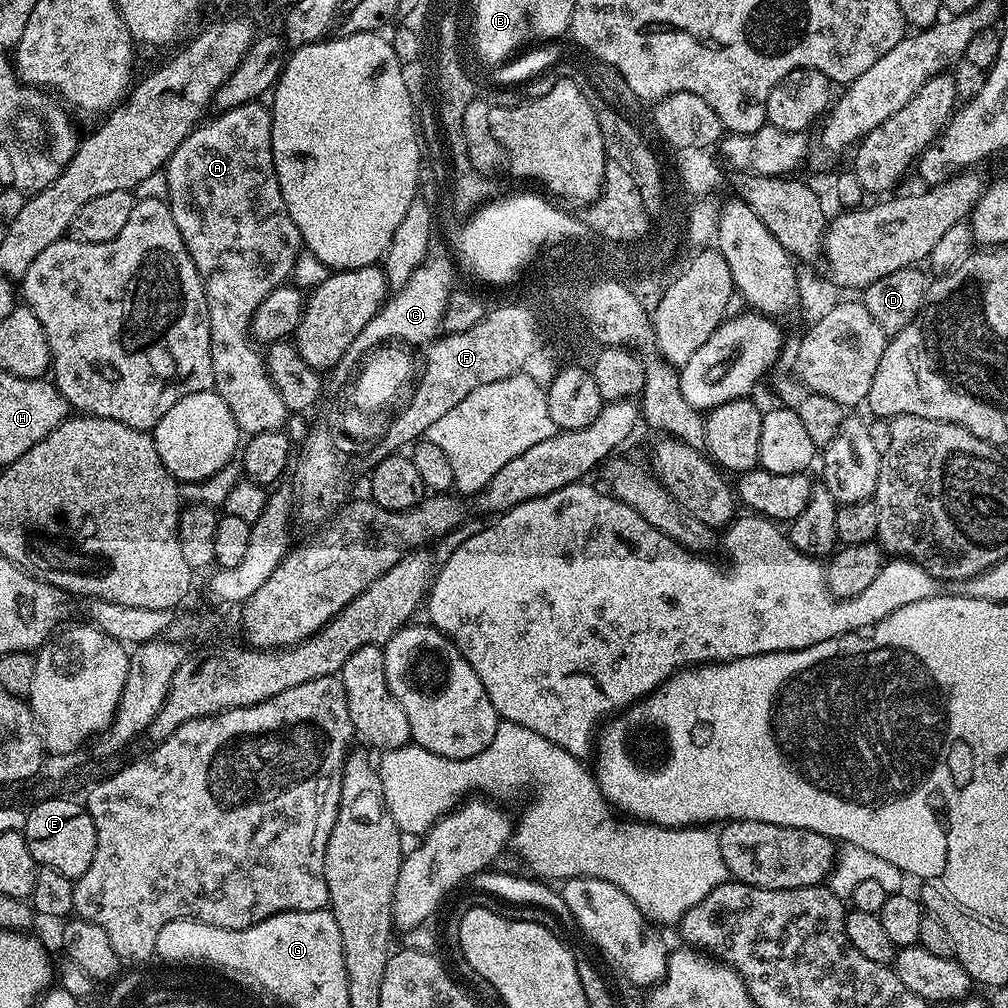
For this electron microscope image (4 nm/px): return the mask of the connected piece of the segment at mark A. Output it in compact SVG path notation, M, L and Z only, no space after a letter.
M253 102L242 106L234 106L233 108L223 109L219 114L216 114L220 116L214 117L213 120L211 118L205 119L181 142L178 150L174 150L174 154L168 159L167 165L163 169L166 186L168 187L167 206L174 214L174 222L178 222L178 234L182 234L182 238L186 242L186 250L198 270L200 281L204 284L206 306L210 318L210 358L214 362L214 390L223 398L226 406L230 406L230 414L234 414L234 422L238 422L240 431L245 437L254 434L266 434L266 430L281 431L285 427L284 423L290 419L286 402L282 402L282 394L278 394L278 390L270 378L265 357L262 355L261 349L254 343L250 335L250 329L258 306L266 298L266 294L270 294L275 288L281 287L291 277L296 260L300 257L302 251L300 231L298 226L294 226L294 218L290 218L290 210L282 198L282 190L280 189L278 174L272 157L272 113L265 105L264 108L262 105L263 103Z

